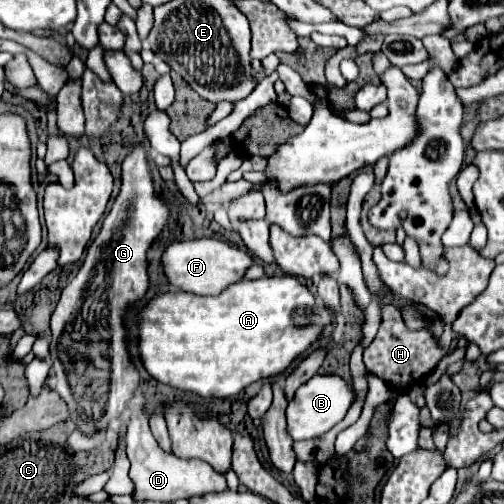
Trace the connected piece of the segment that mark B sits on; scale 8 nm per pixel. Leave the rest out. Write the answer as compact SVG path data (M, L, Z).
M314 375L310 381L298 387L294 397L286 407L286 431L294 441L300 439L316 439L330 431L338 421L344 419L348 407L352 405L354 395L348 391L348 385L342 377L336 375Z

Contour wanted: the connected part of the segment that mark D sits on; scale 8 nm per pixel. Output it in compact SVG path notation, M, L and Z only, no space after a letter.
M138 391L128 403L128 433L126 433L126 455L130 459L130 479L134 483L132 497L136 501L166 501L186 499L192 495L202 495L208 491L224 491L226 479L216 473L206 461L198 459L178 459L172 453L164 453L148 429L146 399Z

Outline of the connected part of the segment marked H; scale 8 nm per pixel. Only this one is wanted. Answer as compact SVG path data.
M382 305L380 309L382 309L382 321L380 321L374 341L364 349L364 365L366 365L366 369L376 373L386 383L400 385L400 387L412 385L420 377L428 375L446 351L442 351L438 347L438 341L432 339L432 335L428 331L408 329L400 315L400 309L396 309L392 305Z

